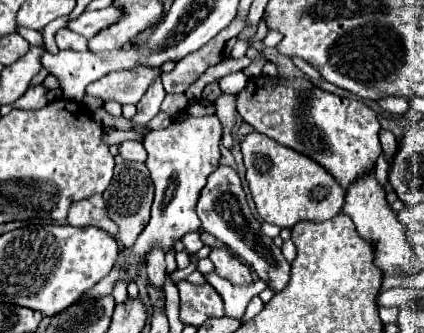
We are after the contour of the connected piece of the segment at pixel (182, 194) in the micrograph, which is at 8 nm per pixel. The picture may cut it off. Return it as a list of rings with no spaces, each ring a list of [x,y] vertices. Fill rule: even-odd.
[[[188,114],[186,120],[174,120],[164,130],[154,130],[144,140],[144,148],[148,152],[146,166],[152,174],[154,182],[154,204],[152,204],[152,218],[144,228],[142,236],[138,236],[136,244],[126,248],[128,256],[128,276],[126,282],[132,282],[138,274],[138,264],[144,262],[144,254],[158,242],[166,252],[172,248],[174,240],[182,238],[186,232],[198,230],[200,220],[196,216],[196,200],[200,190],[206,186],[206,178],[218,168],[220,164],[220,140],[222,140],[222,124],[216,114],[206,116],[192,116]]]

